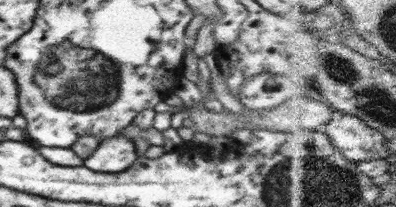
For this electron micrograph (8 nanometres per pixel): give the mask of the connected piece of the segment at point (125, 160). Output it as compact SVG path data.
M130 137L105 138L82 165L95 172L120 173L138 159L136 145Z

